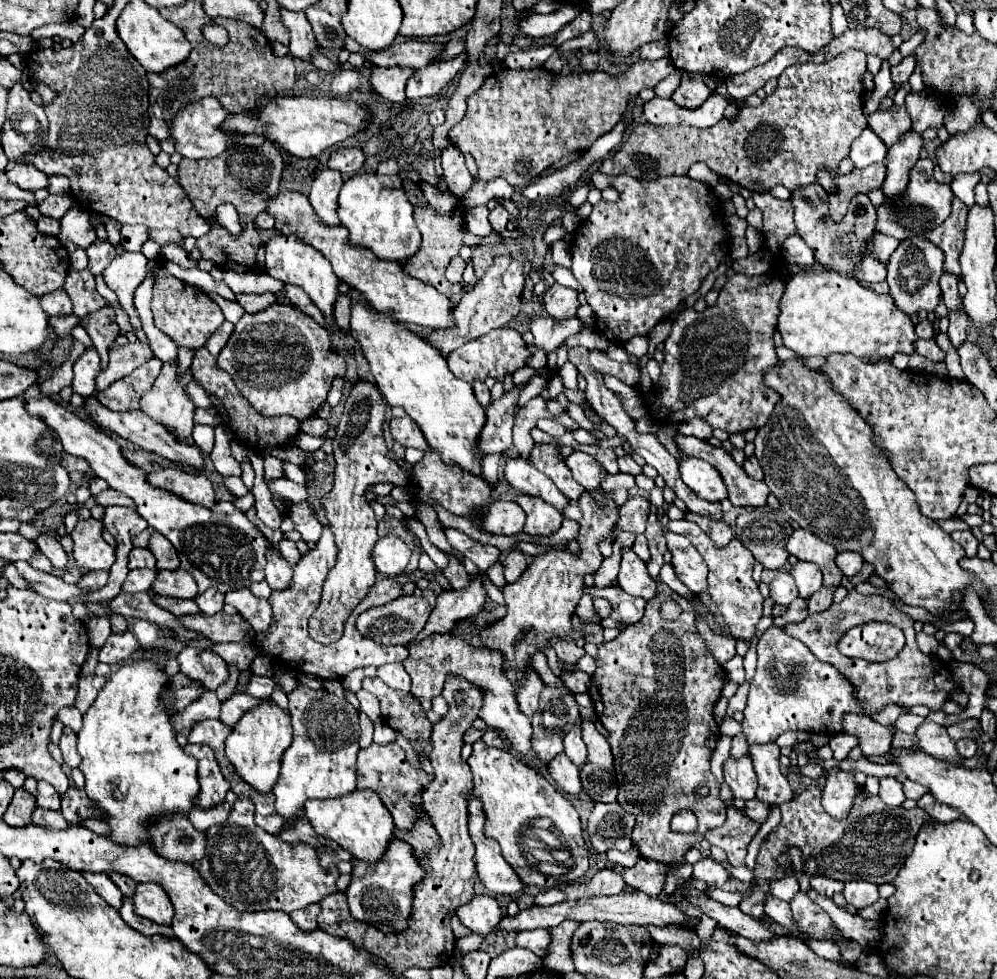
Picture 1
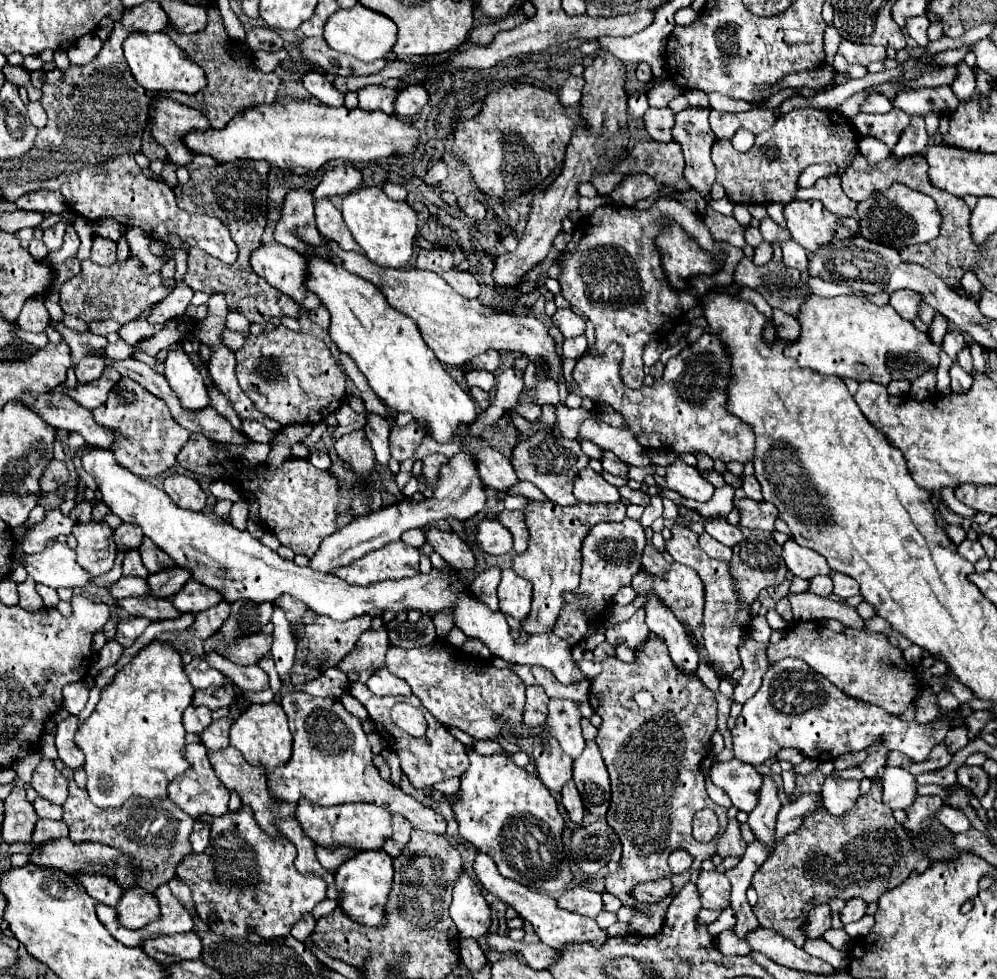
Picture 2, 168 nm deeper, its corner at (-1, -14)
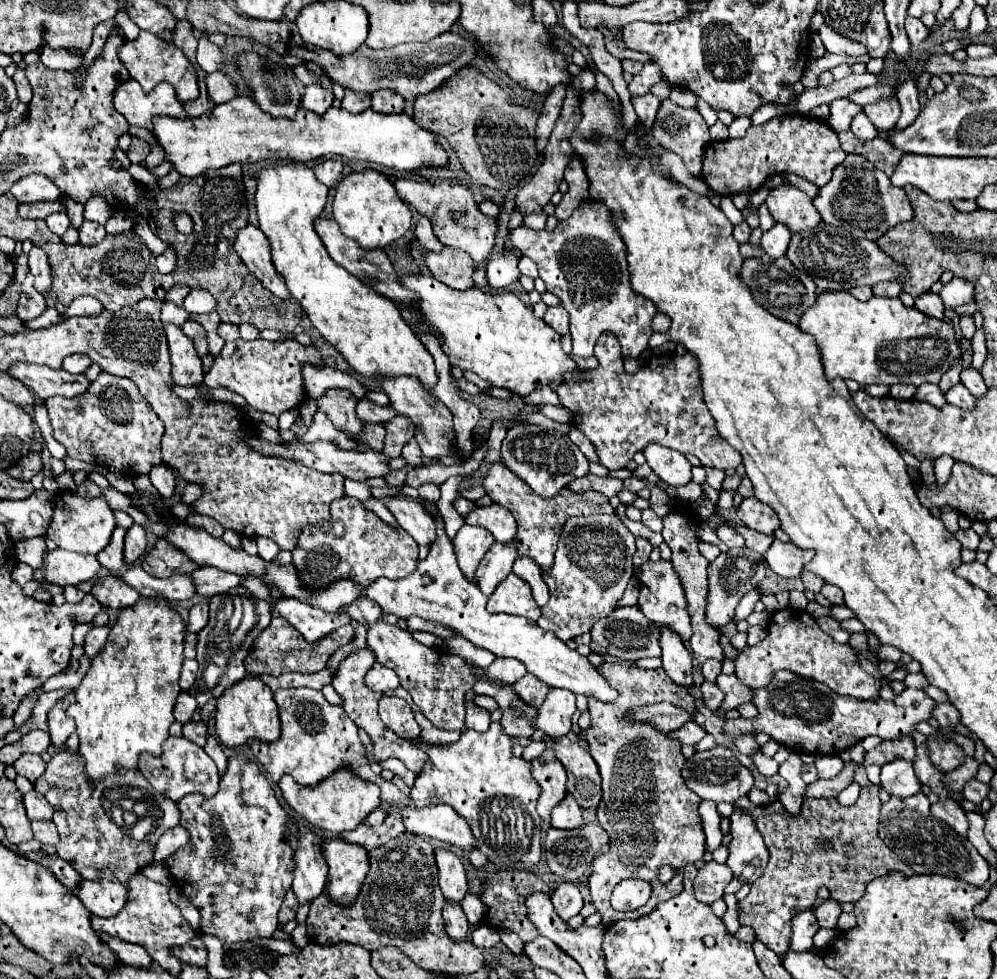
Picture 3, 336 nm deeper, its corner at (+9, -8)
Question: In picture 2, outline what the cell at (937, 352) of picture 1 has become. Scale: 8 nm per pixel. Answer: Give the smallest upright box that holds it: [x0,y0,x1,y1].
[950,364,972,394]

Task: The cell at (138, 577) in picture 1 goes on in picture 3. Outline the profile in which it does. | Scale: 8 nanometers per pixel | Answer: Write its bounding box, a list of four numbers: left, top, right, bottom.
[142,540,198,578]

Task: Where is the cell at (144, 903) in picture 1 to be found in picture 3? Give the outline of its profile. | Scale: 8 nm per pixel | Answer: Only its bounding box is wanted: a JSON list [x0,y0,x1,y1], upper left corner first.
[74,872,128,918]

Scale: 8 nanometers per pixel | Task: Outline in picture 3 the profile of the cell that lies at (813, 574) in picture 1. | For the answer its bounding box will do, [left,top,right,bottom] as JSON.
[802,572,824,592]

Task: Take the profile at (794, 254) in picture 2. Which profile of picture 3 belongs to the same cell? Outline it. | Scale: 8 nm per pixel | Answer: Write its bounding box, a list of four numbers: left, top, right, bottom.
[762,224,792,258]

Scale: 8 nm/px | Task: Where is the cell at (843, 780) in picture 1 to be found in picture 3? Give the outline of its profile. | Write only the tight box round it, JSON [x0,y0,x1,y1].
[816,754,844,780]

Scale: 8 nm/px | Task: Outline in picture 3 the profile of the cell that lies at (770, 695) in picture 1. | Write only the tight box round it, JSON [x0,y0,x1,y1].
[724,670,934,754]

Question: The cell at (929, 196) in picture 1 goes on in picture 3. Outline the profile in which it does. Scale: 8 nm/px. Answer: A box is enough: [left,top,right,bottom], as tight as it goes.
[814,154,914,240]

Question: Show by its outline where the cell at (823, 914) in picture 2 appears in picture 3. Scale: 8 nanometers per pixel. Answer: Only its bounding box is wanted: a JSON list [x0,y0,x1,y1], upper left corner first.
[790,910,820,952]

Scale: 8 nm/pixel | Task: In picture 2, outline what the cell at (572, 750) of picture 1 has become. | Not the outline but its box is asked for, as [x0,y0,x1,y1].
[544,698,586,758]

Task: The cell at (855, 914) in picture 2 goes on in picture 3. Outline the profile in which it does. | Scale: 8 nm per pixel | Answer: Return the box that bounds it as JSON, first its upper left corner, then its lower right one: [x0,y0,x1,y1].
[816,898,842,928]

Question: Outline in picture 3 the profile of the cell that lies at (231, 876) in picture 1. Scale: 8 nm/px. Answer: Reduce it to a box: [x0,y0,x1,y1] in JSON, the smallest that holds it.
[166,758,294,946]

